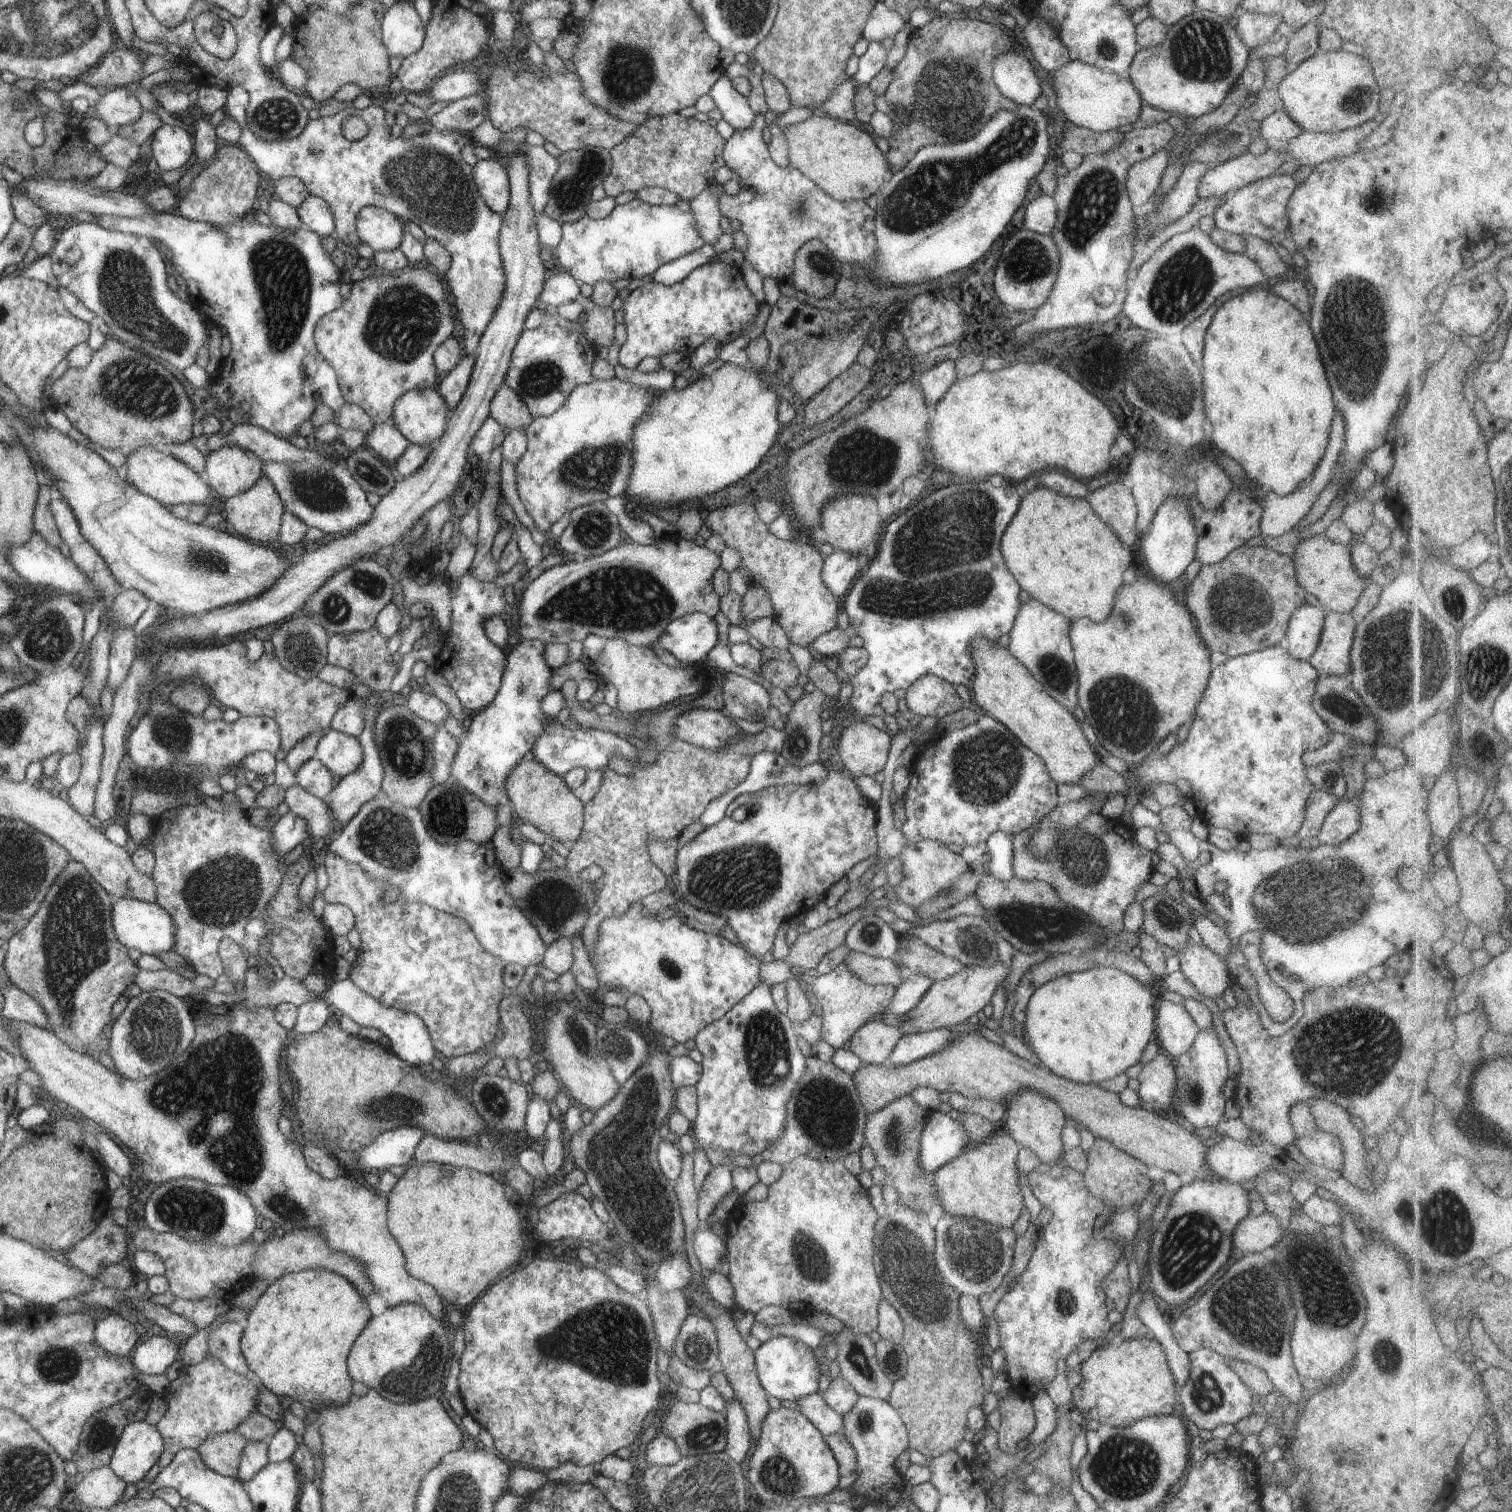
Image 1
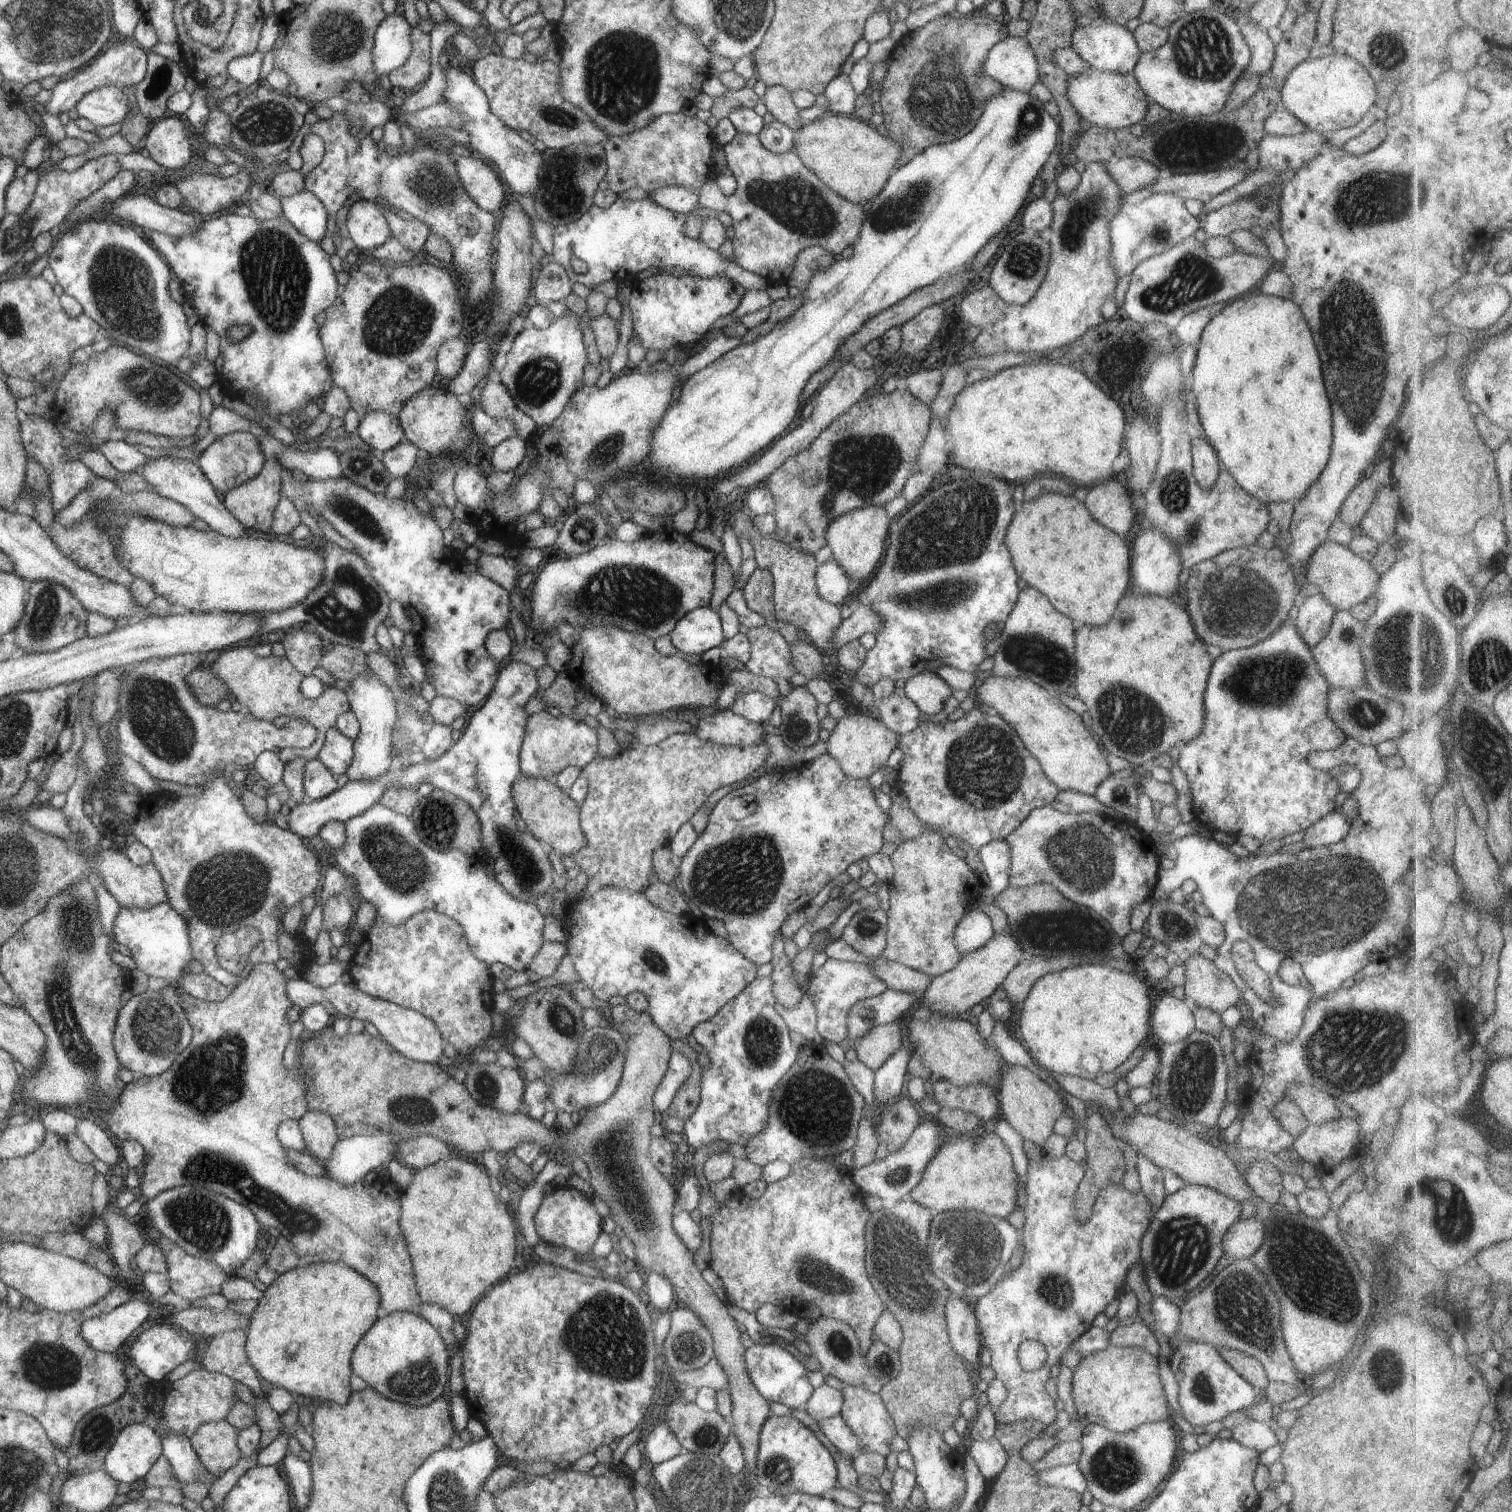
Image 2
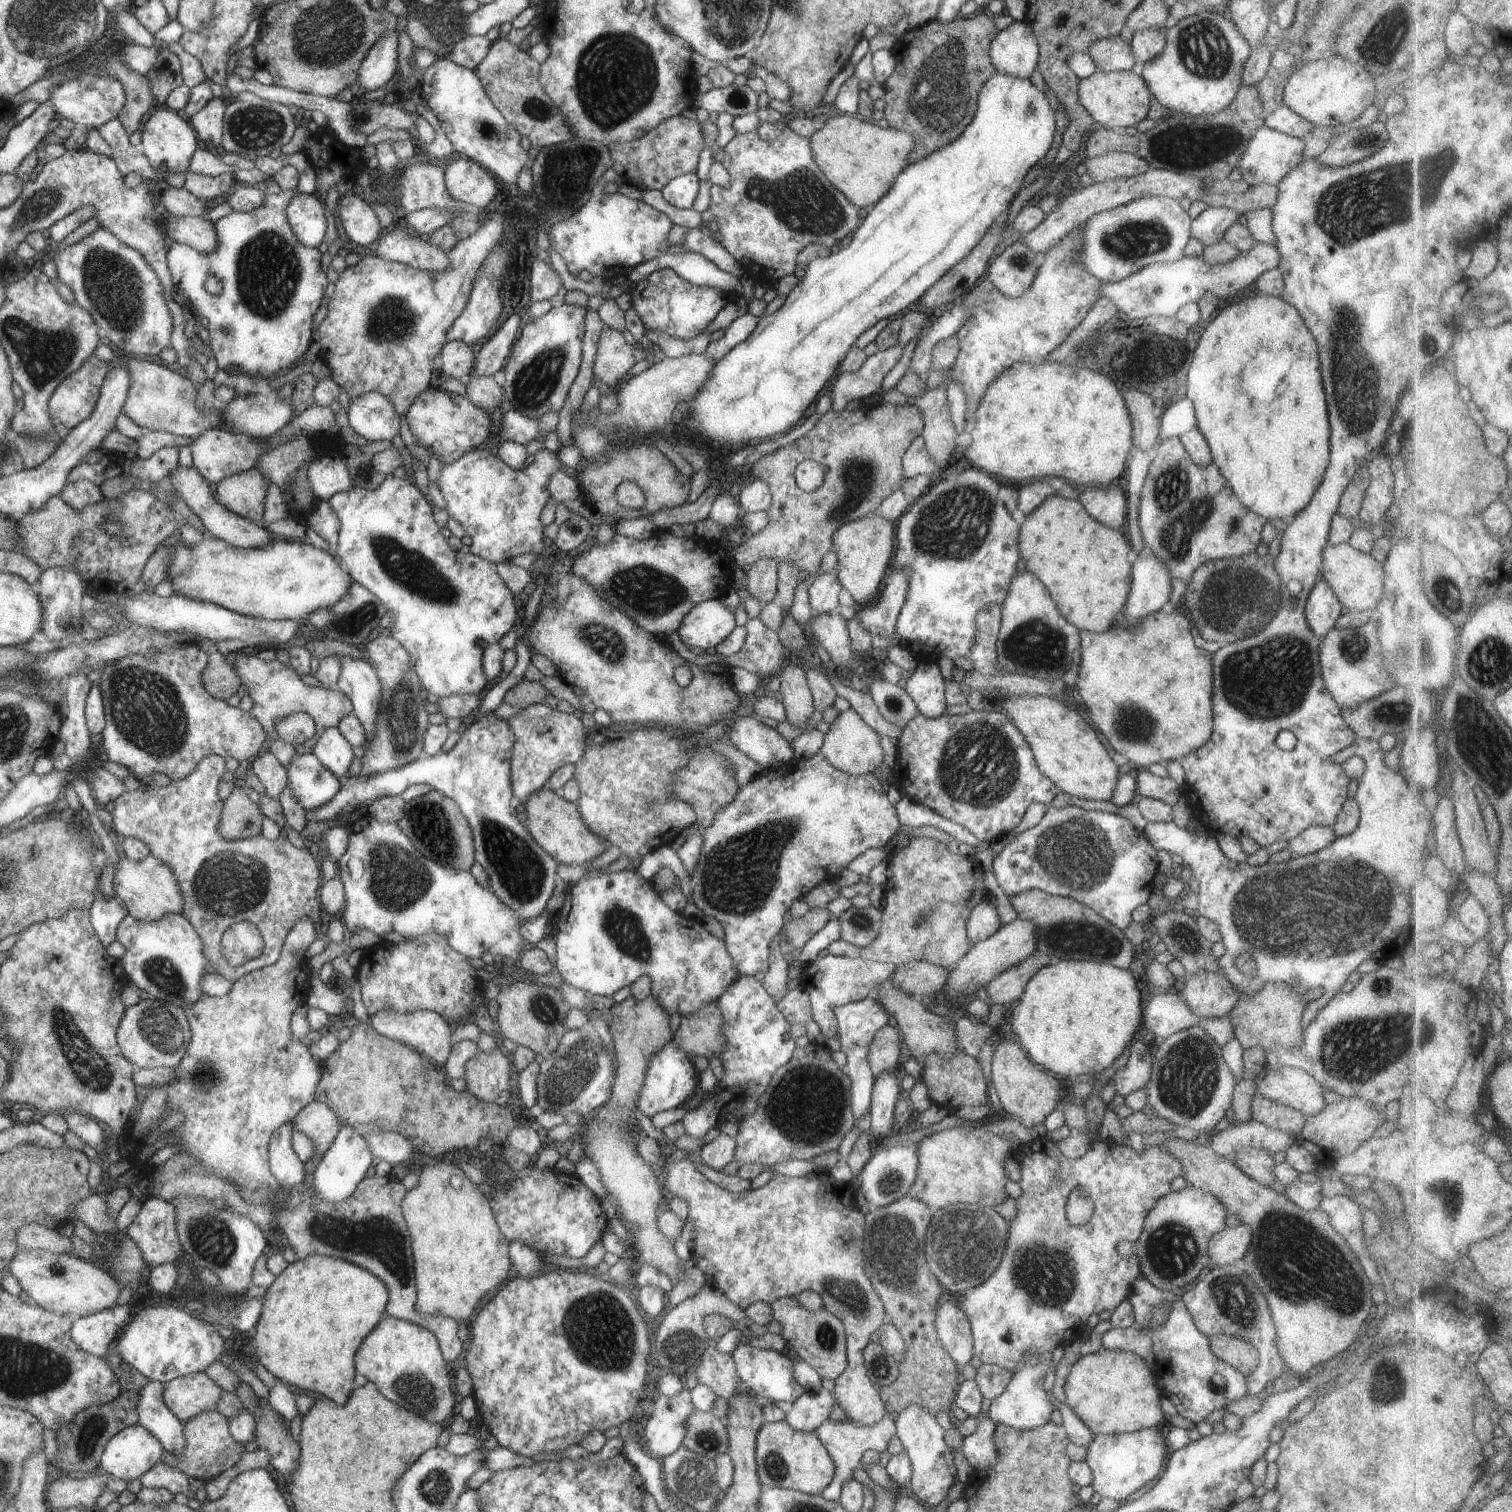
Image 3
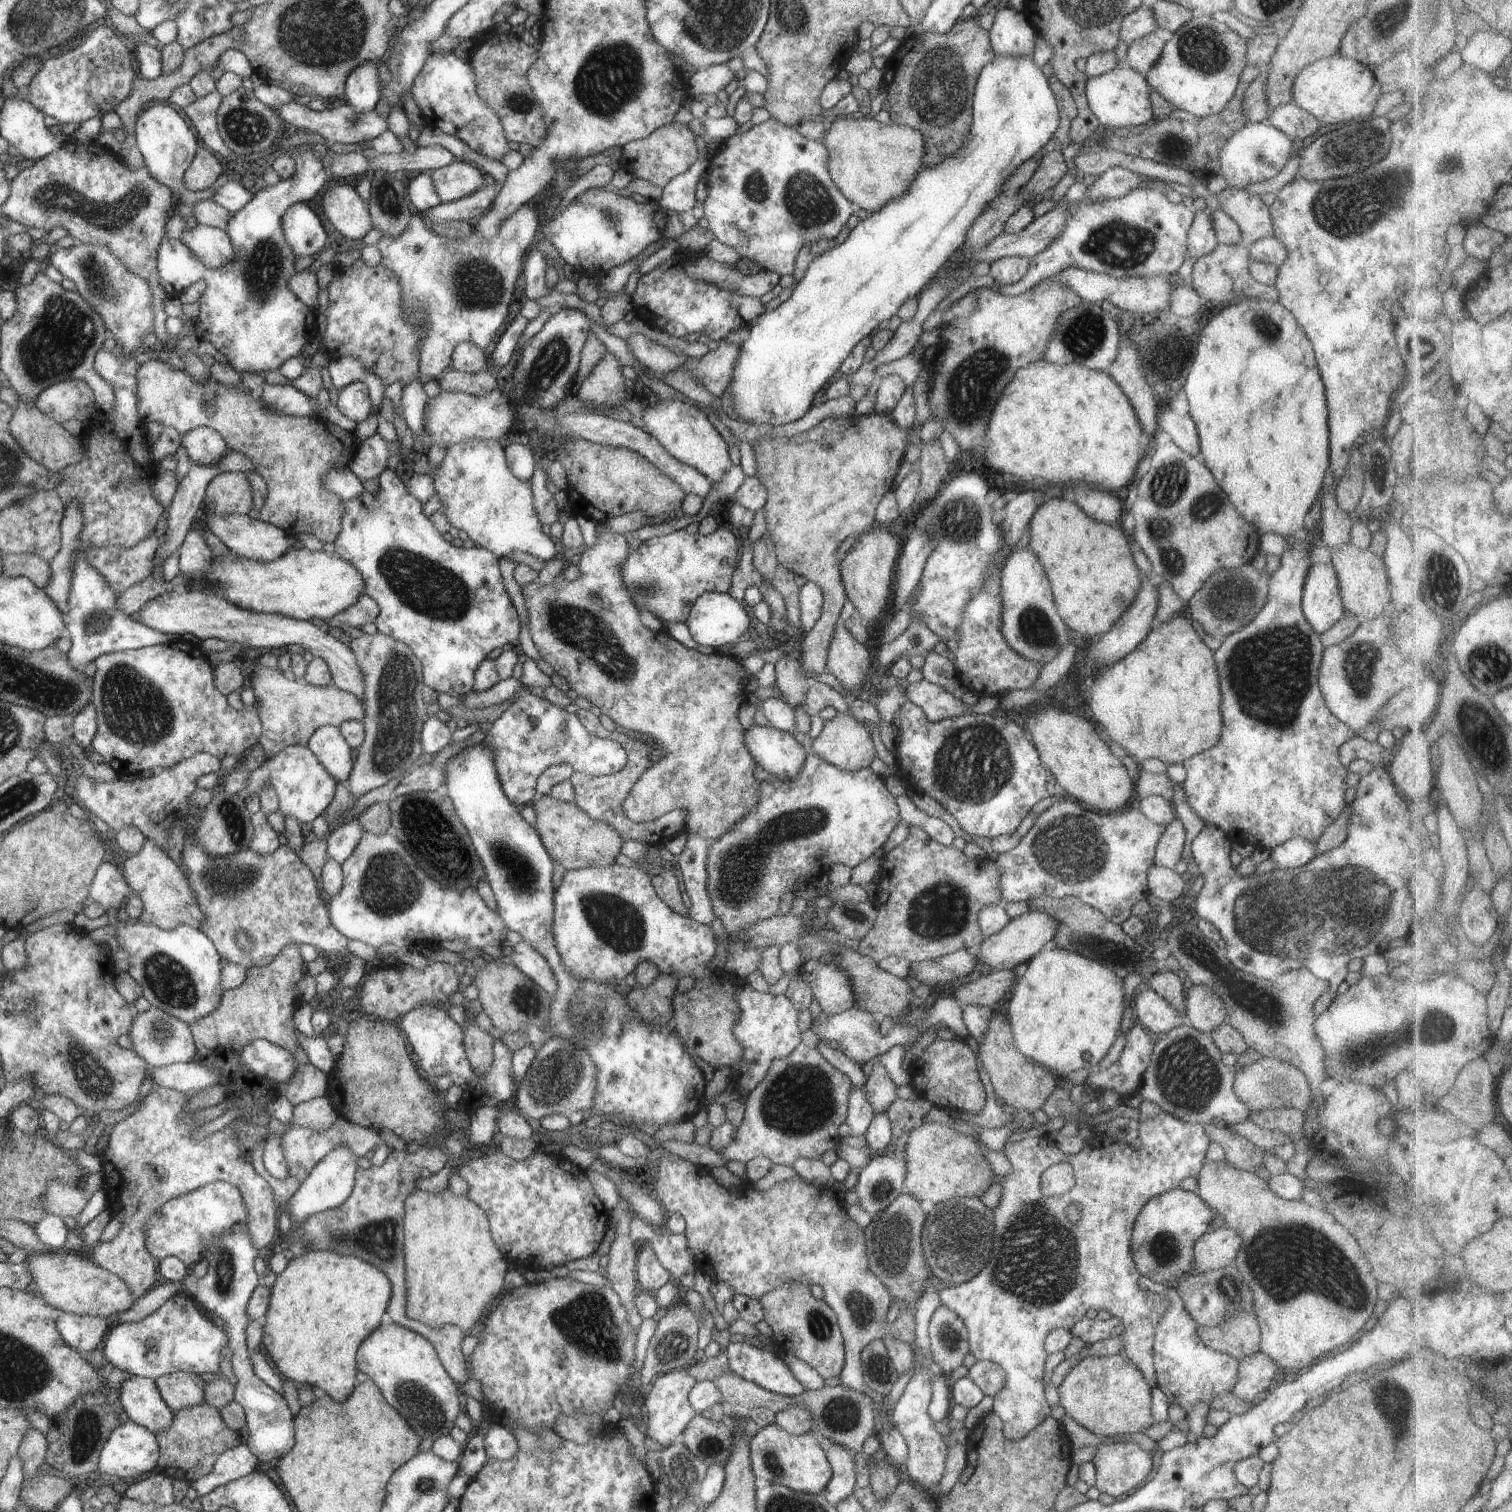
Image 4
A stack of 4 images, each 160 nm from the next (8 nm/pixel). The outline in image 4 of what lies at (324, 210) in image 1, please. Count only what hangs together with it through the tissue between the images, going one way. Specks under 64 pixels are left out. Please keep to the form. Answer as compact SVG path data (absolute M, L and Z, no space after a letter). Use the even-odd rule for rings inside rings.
M300 201L283 216L283 231L296 256L312 256L326 244L326 232L318 214Z

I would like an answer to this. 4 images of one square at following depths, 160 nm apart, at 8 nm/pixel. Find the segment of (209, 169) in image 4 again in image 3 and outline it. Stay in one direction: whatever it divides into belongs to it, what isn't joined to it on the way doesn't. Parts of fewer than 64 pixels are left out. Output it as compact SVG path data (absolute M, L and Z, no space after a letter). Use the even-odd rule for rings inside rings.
M187 172L183 187L197 199L210 203L218 196L228 196L228 190L234 186L232 175L234 174L226 173L217 177L209 177Z

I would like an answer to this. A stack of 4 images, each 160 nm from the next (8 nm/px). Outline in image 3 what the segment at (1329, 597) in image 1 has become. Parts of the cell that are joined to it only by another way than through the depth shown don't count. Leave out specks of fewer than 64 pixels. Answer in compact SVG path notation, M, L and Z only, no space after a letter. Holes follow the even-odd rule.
M1349 543L1326 545L1322 551L1322 578L1332 587L1341 605L1350 611L1376 610L1384 592L1384 570L1380 568L1379 553L1368 554L1352 548Z

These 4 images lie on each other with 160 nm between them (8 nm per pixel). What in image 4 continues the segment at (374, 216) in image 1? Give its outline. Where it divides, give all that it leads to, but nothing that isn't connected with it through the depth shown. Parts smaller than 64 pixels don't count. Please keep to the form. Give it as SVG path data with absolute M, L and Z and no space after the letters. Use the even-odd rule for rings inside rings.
M348 184L331 186L322 196L322 208L330 224L346 238L362 240L372 230L368 206Z

